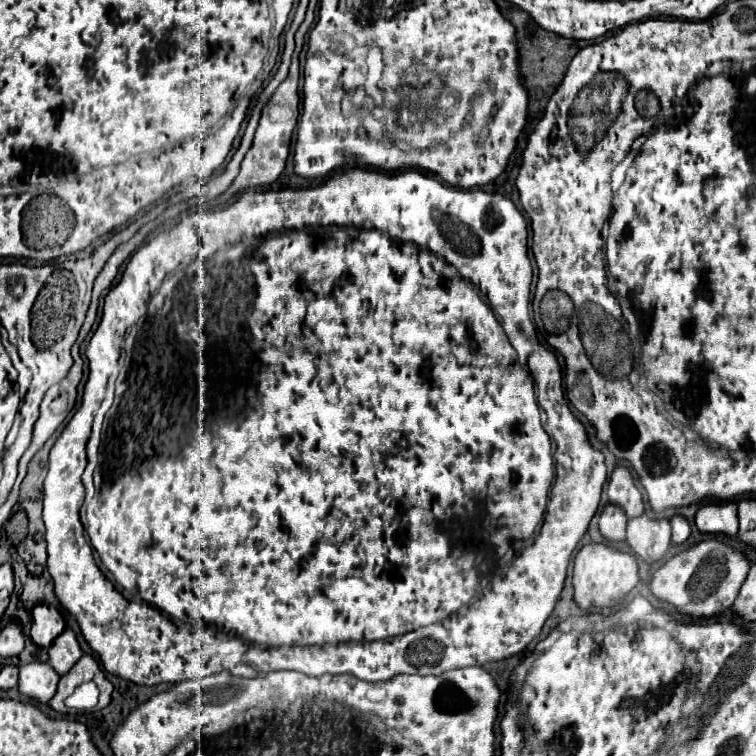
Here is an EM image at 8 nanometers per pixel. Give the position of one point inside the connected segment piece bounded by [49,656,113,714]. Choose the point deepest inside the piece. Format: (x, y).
(87, 670)

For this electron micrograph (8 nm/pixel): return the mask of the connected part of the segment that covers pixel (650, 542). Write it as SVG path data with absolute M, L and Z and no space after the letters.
M643 514L635 520L629 520L627 544L633 554L643 558L647 564L653 564L661 560L671 546L671 526L667 520L653 522Z

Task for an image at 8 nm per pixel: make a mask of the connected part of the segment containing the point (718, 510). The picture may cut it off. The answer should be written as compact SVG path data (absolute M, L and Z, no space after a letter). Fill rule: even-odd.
M733 502L727 504L709 504L701 506L695 524L701 534L713 534L713 536L725 536L733 540L737 536L739 524L737 524L737 506Z

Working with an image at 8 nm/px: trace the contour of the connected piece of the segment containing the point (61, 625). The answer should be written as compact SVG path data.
M39 604L33 608L33 620L31 620L31 640L39 648L49 648L51 642L65 630L65 622L61 614L53 606Z

